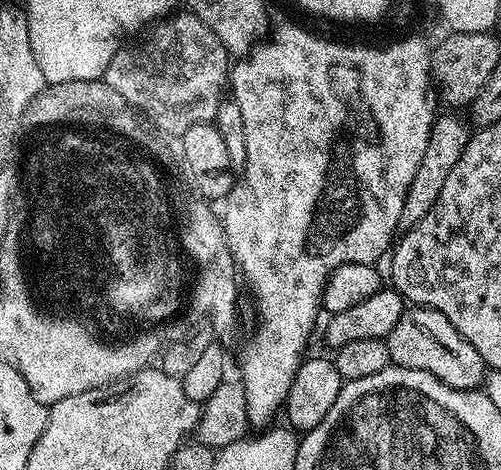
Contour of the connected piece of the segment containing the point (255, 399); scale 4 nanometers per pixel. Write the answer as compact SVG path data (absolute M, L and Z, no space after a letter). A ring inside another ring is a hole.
M287 22L284 26L279 26L270 31L268 37L258 41L248 54L242 55L238 59L239 62L230 67L229 70L229 94L236 104L241 107L241 117L245 123L245 156L247 157L247 163L241 168L241 177L236 181L235 185L231 188L231 193L227 195L225 199L225 205L227 205L227 211L222 211L221 221L223 223L223 231L227 233L227 243L229 244L233 256L235 257L235 263L239 267L242 277L251 285L251 290L255 293L255 306L259 309L259 323L255 326L255 331L251 334L251 339L247 342L247 347L243 350L243 359L239 362L239 374L243 384L243 391L245 392L245 404L247 408L247 420L252 427L265 425L275 413L284 409L287 397L289 396L289 388L293 384L293 376L297 376L297 368L305 360L305 355L308 353L307 341L311 338L311 333L315 330L315 321L318 320L319 314L321 315L321 307L323 305L323 289L325 284L329 280L329 276L337 268L341 268L341 264L353 264L354 262L370 262L372 264L378 263L379 257L383 253L386 255L388 251L392 249L393 243L396 241L397 235L400 233L401 227L399 221L401 220L402 209L405 205L406 193L409 192L413 178L417 174L417 170L421 165L422 157L425 156L426 146L429 144L431 127L435 123L437 117L437 110L435 110L435 98L437 102L437 94L433 89L433 75L431 73L431 55L433 53L432 47L426 46L419 38L403 38L400 42L391 42L388 46L350 46L347 42L334 42L331 38L322 38L319 34L314 34L311 30L306 30L303 26L294 26L293 23Z

